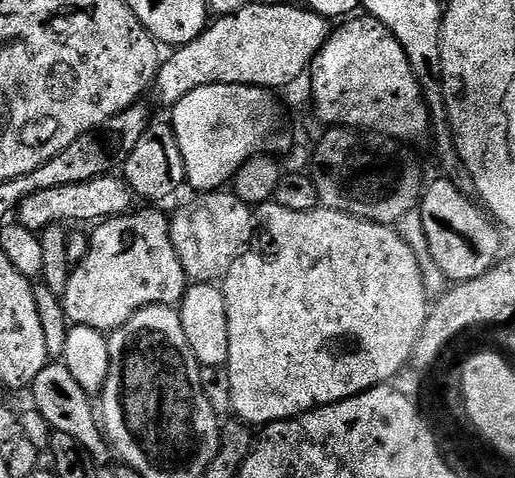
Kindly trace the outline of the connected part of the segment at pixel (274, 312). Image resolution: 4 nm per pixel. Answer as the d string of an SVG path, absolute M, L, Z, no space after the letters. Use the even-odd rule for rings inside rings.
M275 201L259 204L258 215L264 218L264 227L272 238L272 247L276 252L272 256L259 255L251 249L234 261L233 267L222 280L222 290L226 301L226 321L230 321L230 357L226 364L228 371L228 395L232 398L232 407L236 410L235 418L245 424L260 423L267 425L278 423L282 419L294 419L305 415L315 407L325 407L331 403L341 403L344 399L368 391L372 387L388 385L392 378L403 369L416 354L416 342L430 308L430 294L424 288L423 273L420 271L418 257L399 232L382 223L372 223L360 219L357 215L348 215L344 211L295 211L278 205Z

